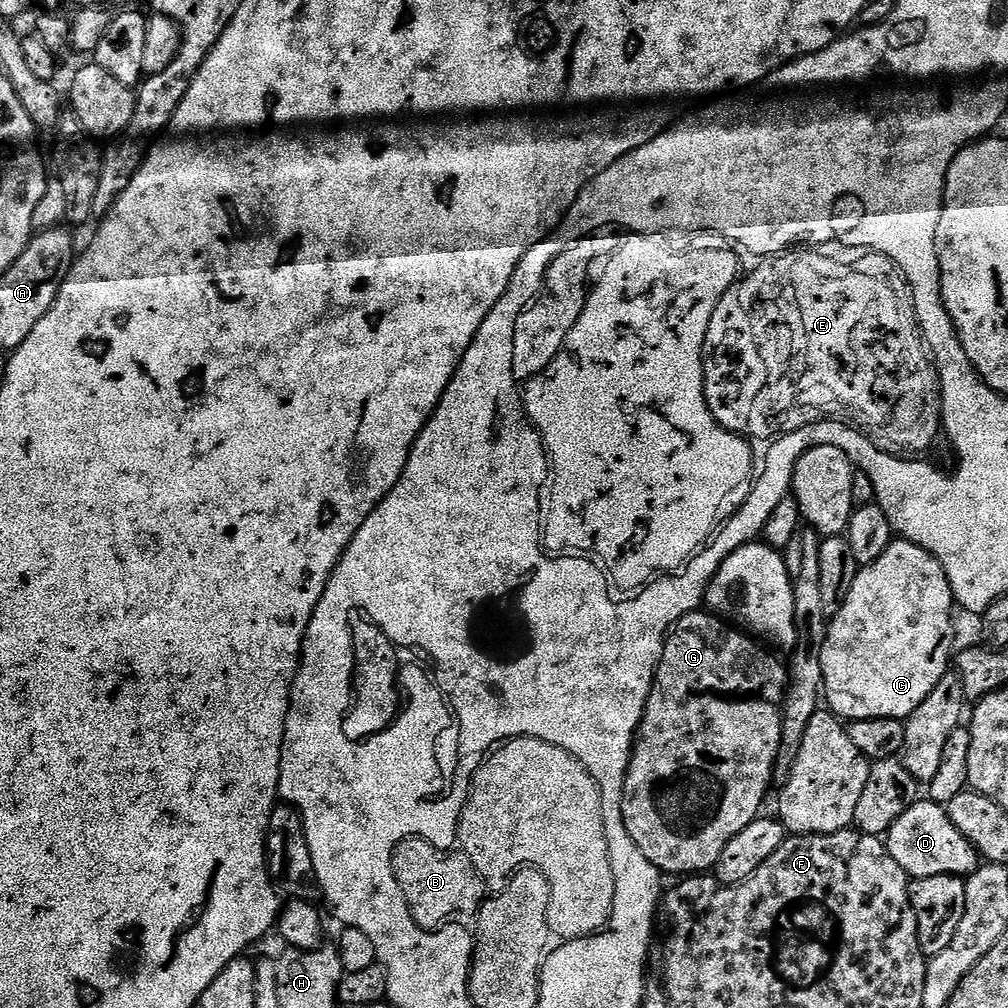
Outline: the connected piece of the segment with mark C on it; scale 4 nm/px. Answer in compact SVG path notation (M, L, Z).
M899 538L893 539L892 545L888 547L886 554L882 554L882 558L878 558L873 564L863 565L859 574L854 578L854 586L850 586L850 594L846 594L842 606L836 611L835 616L831 617L826 642L822 646L822 678L824 679L822 696L832 715L844 722L870 718L894 718L907 721L908 716L914 714L914 710L918 710L922 702L926 702L930 690L934 690L934 686L938 686L941 678L950 671L948 659L951 656L953 659L954 656L954 648L952 652L952 608L954 609L954 601L950 582L946 578L946 570L942 570L940 563L929 552L922 550L922 546L914 542Z

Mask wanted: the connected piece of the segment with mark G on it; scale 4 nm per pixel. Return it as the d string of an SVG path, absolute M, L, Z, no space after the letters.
M697 610L683 616L664 641L660 665L656 667L656 677L650 690L650 698L644 707L644 717L632 741L632 757L628 763L624 801L622 802L622 818L626 822L626 830L630 830L630 838L638 842L638 850L654 862L661 873L684 872L680 874L708 874L713 871L722 858L722 850L750 822L760 815L760 807L764 804L764 795L768 787L773 787L772 772L776 769L778 750L782 742L782 718L784 717L784 693L788 687L788 673L785 665L771 656L767 647L761 646L753 637L737 630L733 625L723 621L719 616L707 611Z

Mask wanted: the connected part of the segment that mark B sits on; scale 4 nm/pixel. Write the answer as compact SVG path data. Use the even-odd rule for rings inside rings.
M418 836L392 840L392 848L388 848L388 872L392 872L392 884L396 884L400 900L404 900L404 912L408 912L412 928L475 925L480 905L486 899L486 881L466 853L435 848Z

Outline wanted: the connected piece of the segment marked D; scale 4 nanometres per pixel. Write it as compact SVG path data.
M930 798L917 799L902 818L898 818L886 833L890 858L906 870L910 878L934 878L935 876L958 876L967 878L980 867L982 857L976 847L954 826L943 804L935 804Z

